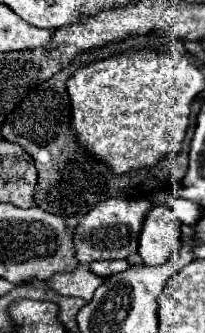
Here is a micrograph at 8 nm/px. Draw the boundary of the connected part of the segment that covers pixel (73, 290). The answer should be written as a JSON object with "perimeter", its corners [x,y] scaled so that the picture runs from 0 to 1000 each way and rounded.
{"perimeter":[[[380,799],[380,817],[341,817],[341,823],[302,823],[302,829],[263,829],[263,841],[234,841],[224,859],[273,871],[283,883],[312,889],[380,889],[420,907],[449,901],[468,865],[507,847],[507,835],[468,829],[459,817],[439,817],[439,805],[420,799]]]}

